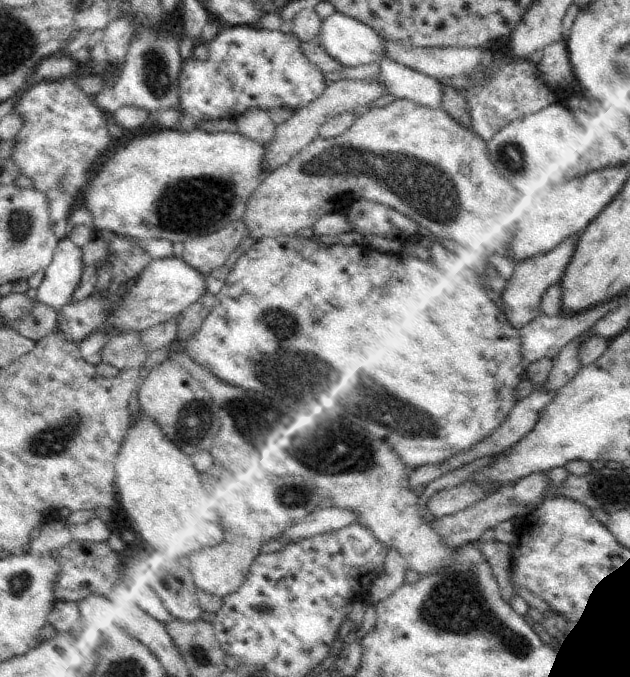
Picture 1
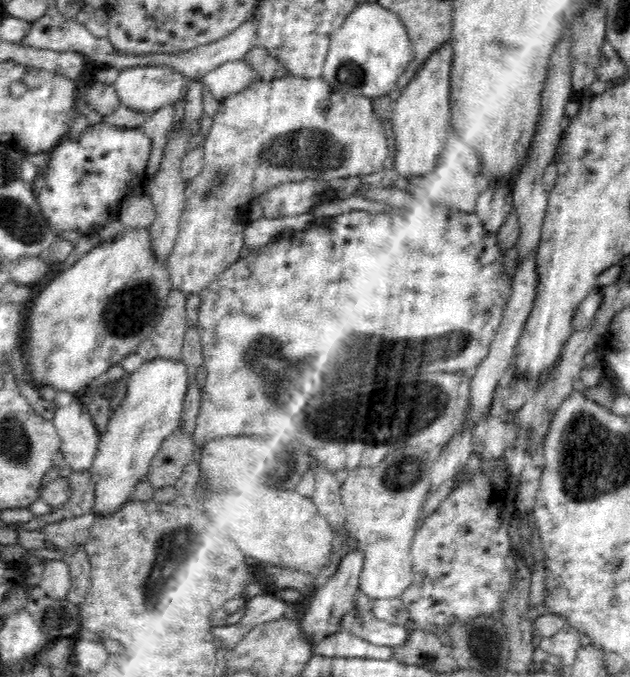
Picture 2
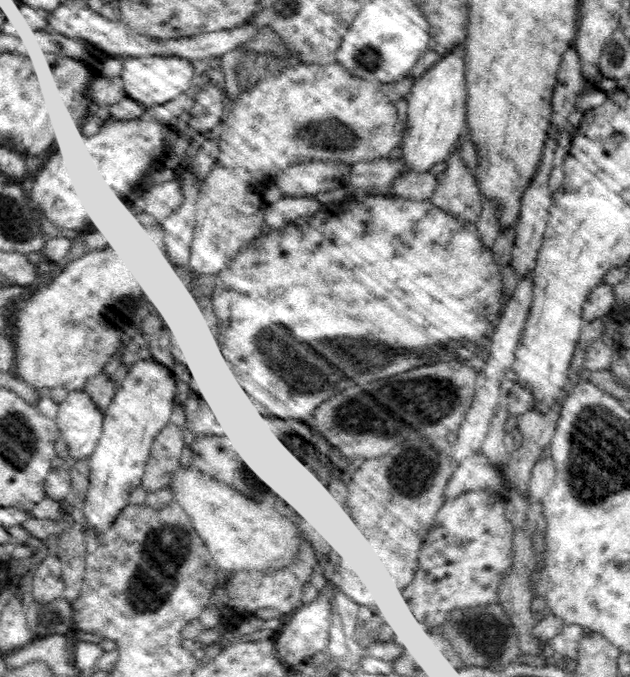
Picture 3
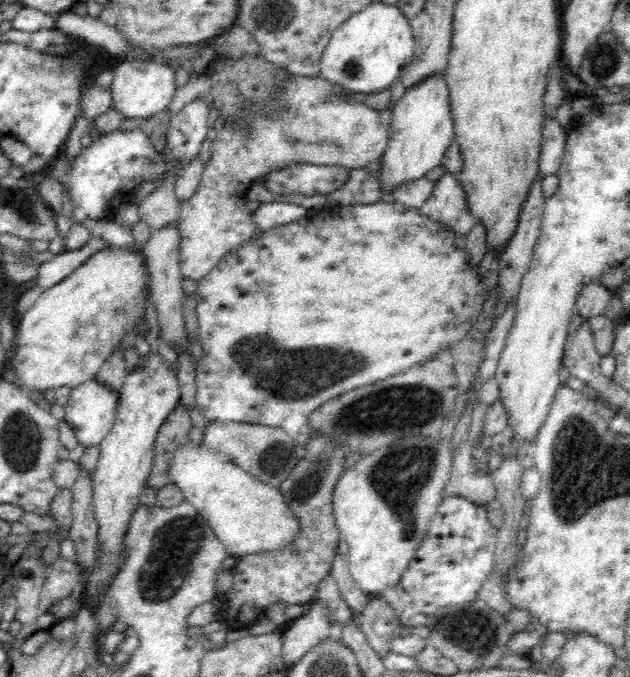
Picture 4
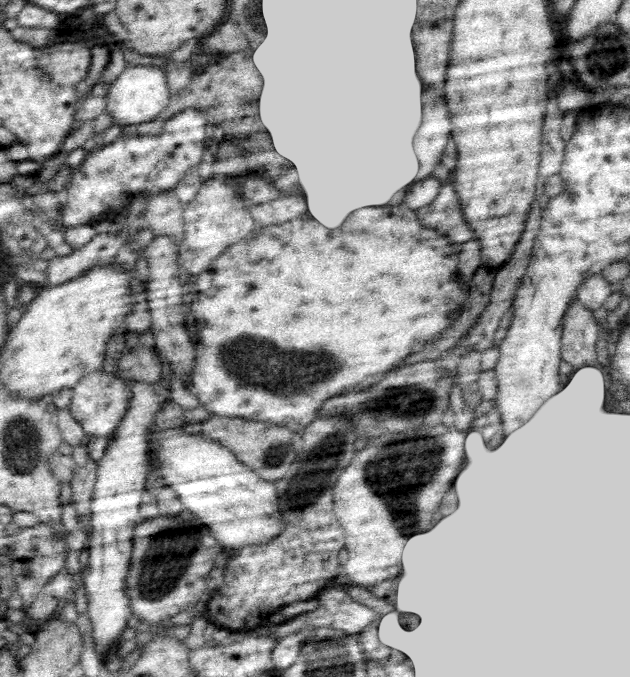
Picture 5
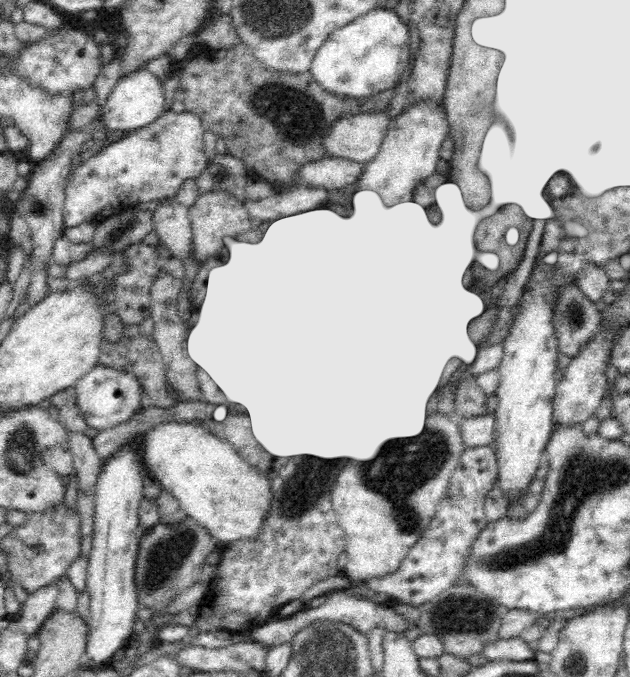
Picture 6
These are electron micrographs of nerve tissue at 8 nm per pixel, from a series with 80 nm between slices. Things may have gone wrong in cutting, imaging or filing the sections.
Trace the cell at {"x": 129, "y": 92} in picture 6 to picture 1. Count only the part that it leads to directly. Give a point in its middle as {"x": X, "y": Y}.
{"x": 350, "y": 42}

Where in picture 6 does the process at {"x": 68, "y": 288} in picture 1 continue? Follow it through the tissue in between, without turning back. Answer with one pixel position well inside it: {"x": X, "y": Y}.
{"x": 106, "y": 397}

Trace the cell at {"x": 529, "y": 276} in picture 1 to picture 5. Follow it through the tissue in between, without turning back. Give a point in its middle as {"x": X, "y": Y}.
{"x": 444, "y": 214}

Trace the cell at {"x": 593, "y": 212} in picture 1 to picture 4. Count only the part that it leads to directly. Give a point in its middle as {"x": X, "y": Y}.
{"x": 422, "y": 129}

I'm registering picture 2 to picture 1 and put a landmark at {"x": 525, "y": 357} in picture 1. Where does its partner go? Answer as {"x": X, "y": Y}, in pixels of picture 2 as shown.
{"x": 495, "y": 224}

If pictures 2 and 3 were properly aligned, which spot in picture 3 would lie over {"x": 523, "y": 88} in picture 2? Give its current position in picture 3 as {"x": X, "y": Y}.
{"x": 533, "y": 87}

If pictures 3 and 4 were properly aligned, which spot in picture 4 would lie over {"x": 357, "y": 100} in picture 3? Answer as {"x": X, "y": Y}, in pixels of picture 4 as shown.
{"x": 344, "y": 109}

